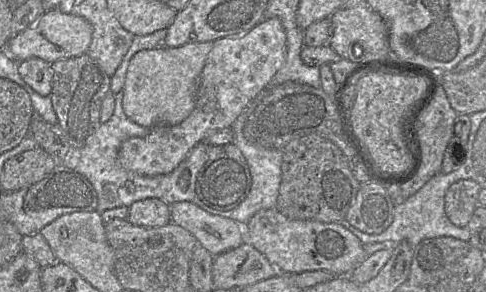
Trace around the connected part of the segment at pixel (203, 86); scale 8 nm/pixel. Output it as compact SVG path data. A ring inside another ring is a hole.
M278 17L263 19L239 38L223 37L213 43L201 73L196 105L191 114L177 125L158 125L144 137L125 140L118 153L121 167L146 176L172 172L194 146L210 133L231 127L247 104L284 66L287 36Z

